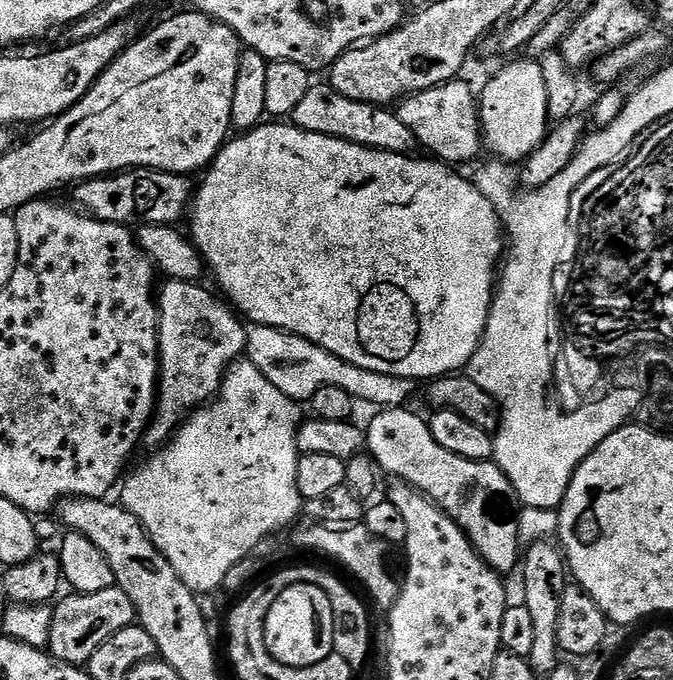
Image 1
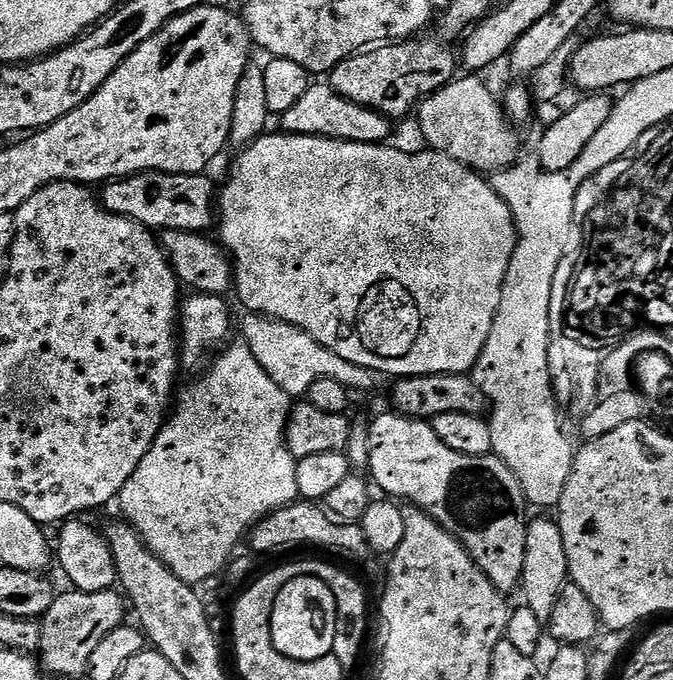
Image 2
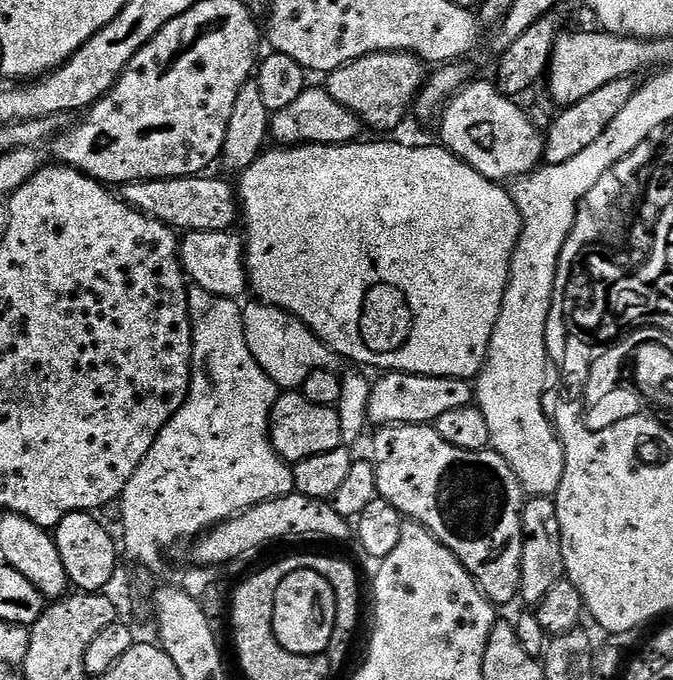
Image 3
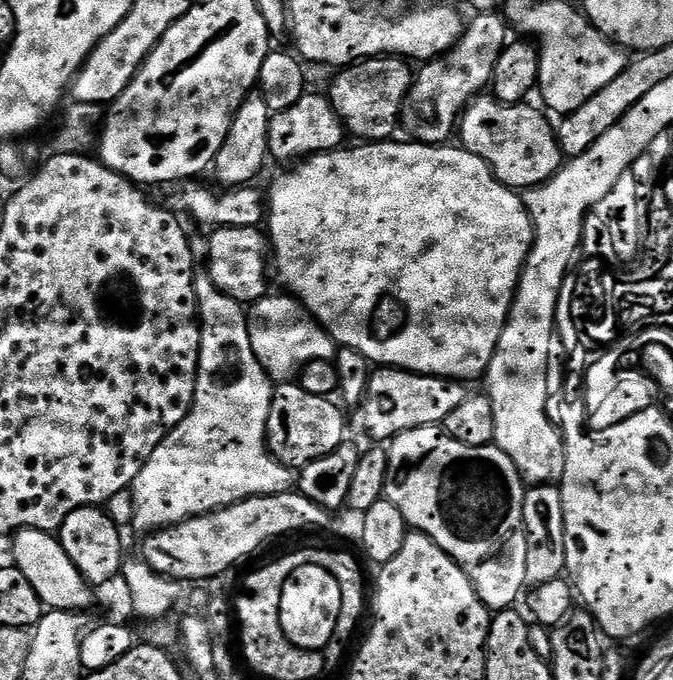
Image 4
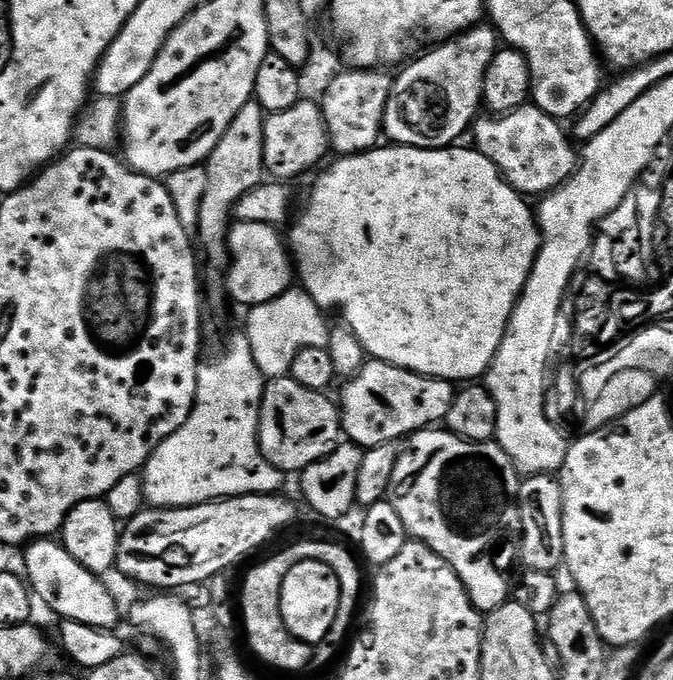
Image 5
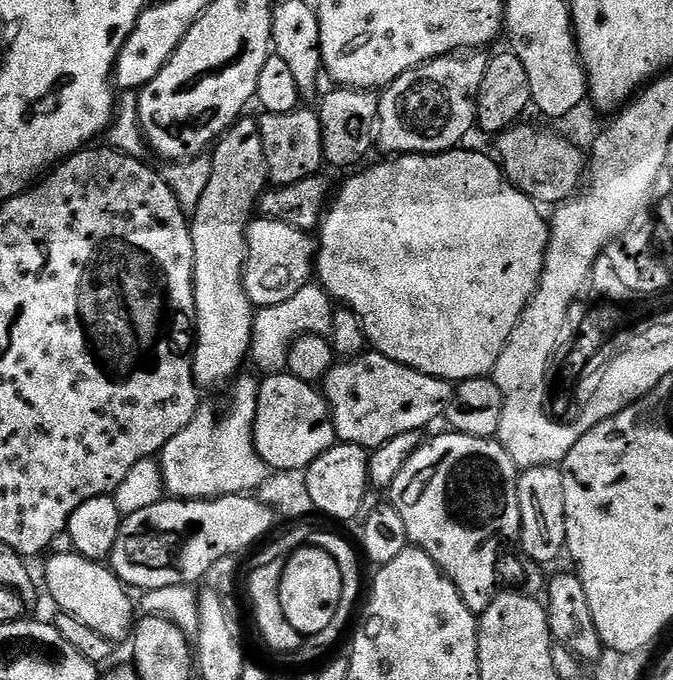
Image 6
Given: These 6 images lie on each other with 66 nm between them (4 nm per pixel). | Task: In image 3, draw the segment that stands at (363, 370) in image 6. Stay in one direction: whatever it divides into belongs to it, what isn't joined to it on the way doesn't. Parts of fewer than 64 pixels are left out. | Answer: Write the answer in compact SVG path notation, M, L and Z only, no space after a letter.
M384 372L381 380L372 384L368 418L373 425L394 424L431 425L446 410L467 408L473 403L474 388L469 381L449 376L415 376L409 372Z

